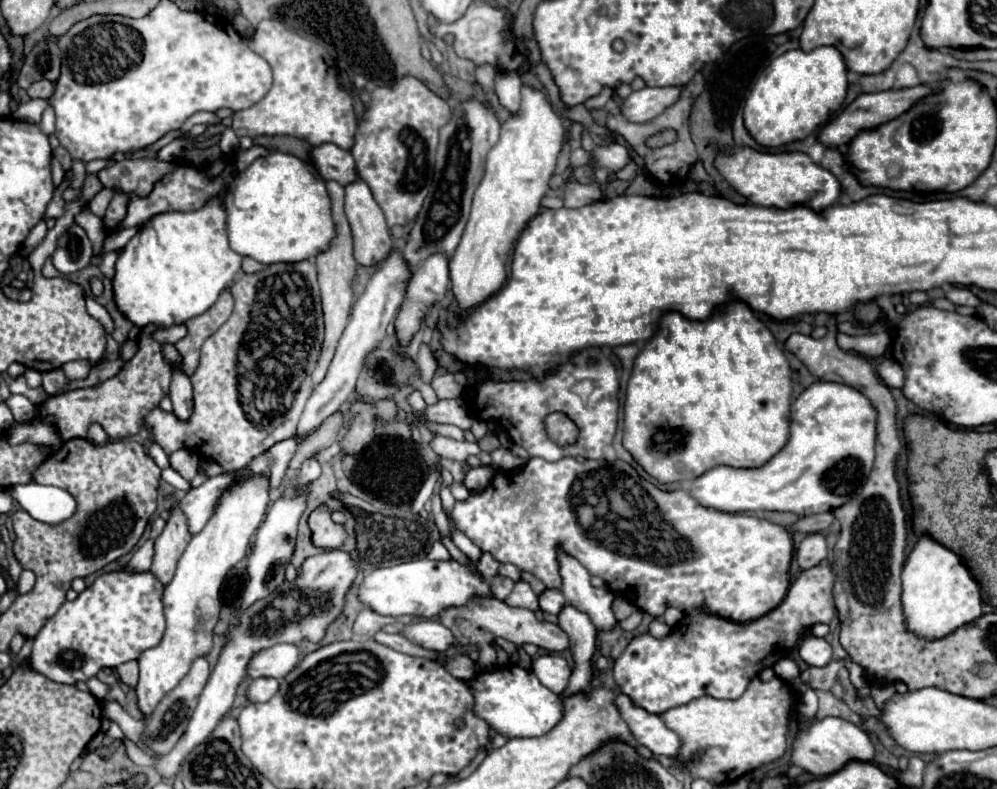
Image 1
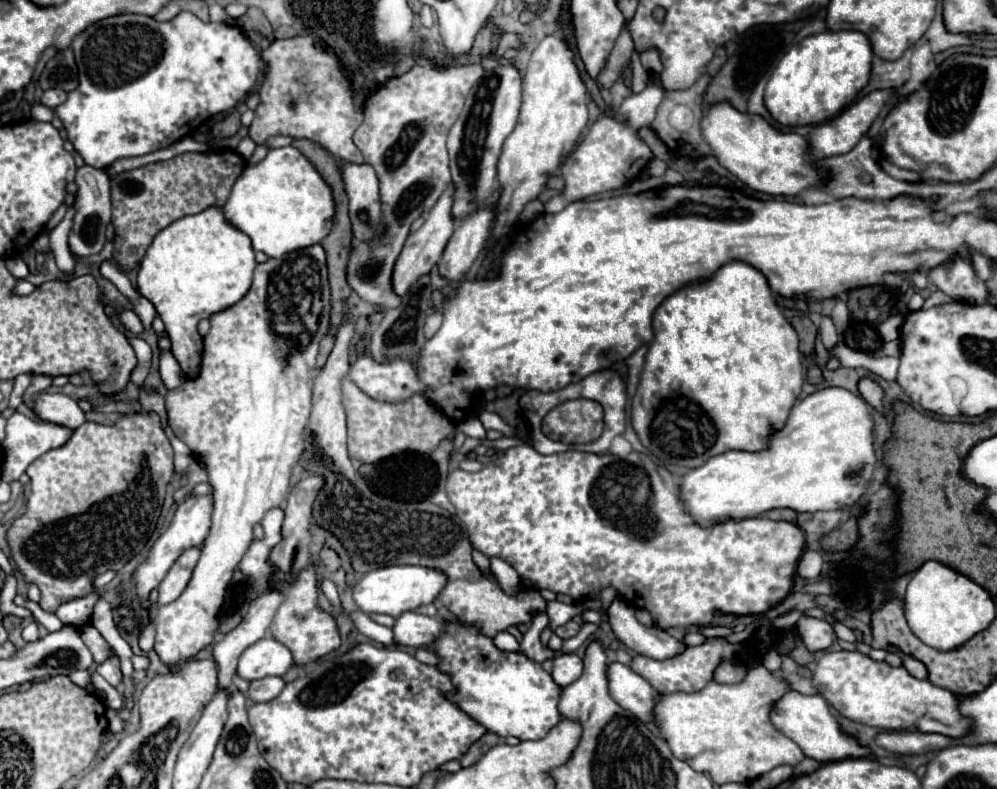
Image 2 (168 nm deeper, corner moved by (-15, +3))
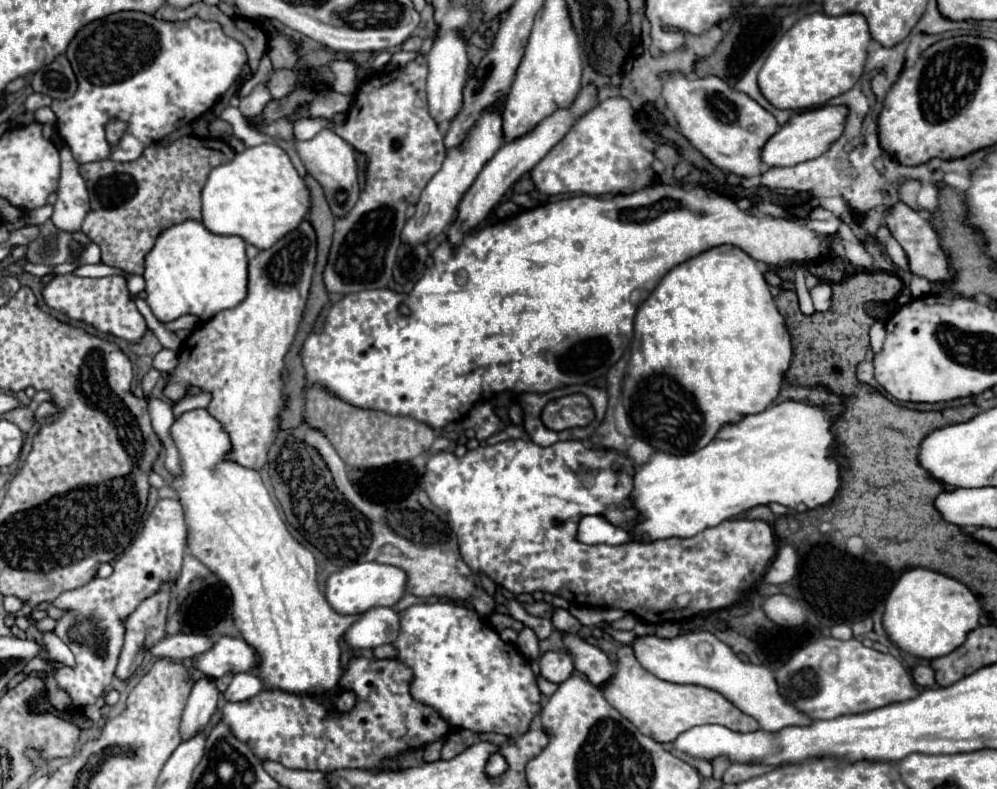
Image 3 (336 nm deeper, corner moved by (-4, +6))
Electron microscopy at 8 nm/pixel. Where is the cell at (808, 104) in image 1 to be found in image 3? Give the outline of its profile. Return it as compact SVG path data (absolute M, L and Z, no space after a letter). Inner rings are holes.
M808 14L800 18L774 46L758 74L758 86L766 100L776 108L818 108L856 84L866 64L866 50L870 40L868 22L862 14Z

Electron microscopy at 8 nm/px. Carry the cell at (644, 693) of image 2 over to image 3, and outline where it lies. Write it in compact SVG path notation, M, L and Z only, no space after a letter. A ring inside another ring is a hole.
M564 634L562 642L574 660L574 668L586 674L594 686L604 684L604 680L612 676L614 666L608 662L608 656L598 646L588 644L578 634Z

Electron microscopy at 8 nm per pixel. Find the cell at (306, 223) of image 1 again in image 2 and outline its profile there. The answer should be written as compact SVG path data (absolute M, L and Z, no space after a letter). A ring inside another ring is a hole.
M287 145L271 149L261 163L245 167L225 203L225 217L233 227L251 237L255 251L263 251L267 257L283 257L285 253L317 245L331 233L335 217L335 201L331 187L311 165L311 161L307 161L307 157L303 157L301 151L297 151L295 147Z

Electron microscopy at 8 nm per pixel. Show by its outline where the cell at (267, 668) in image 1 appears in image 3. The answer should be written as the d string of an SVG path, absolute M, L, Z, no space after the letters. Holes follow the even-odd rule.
M220 636L214 644L192 658L192 666L200 670L206 678L220 678L226 672L238 674L254 670L258 664L258 656L254 648L250 648L242 638Z

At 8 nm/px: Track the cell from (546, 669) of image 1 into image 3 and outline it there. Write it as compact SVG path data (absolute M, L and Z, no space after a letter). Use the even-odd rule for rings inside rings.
M558 650L558 652L544 652L540 656L540 676L544 676L550 682L562 684L564 680L570 678L574 670L572 658L566 650Z

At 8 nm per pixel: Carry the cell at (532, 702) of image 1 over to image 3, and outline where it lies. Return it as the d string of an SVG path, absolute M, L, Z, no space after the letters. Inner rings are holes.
M422 602L402 610L400 632L392 646L398 650L396 660L412 668L412 698L434 708L452 728L464 728L476 734L500 732L506 736L510 736L512 730L514 736L522 736L524 732L528 732L530 722L542 708L542 694L534 680L530 662L520 656L514 644L504 642L492 626L484 624L484 620L470 606L452 602Z

